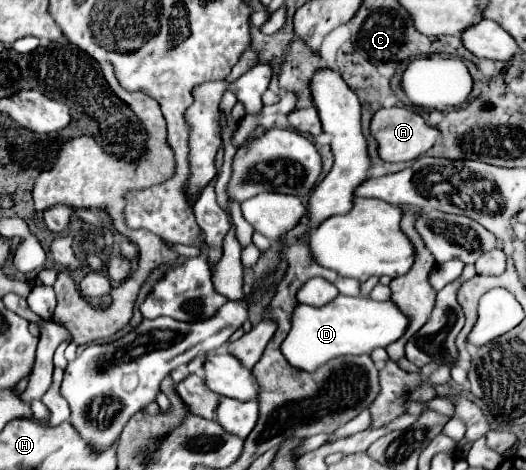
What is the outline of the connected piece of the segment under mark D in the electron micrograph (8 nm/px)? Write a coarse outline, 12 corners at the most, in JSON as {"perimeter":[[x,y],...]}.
{"perimeter":[[394,301],[298,305],[284,357],[314,371],[388,347],[410,327]]}

